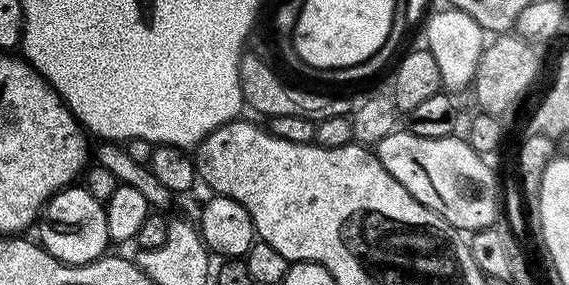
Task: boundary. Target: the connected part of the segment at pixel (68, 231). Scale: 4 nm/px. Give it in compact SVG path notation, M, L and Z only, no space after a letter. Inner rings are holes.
M69 186L55 192L38 217L38 243L54 258L71 265L94 262L110 248L104 204L94 199L84 186L76 187Z

